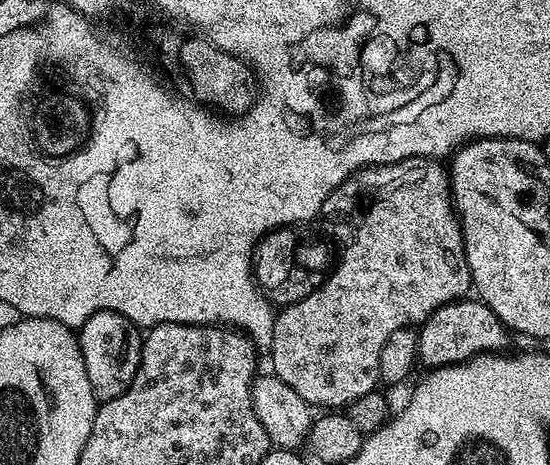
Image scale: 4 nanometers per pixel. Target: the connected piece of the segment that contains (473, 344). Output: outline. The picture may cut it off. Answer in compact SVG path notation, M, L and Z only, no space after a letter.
M480 299L452 301L434 311L420 326L417 334L418 362L429 369L440 365L457 365L479 353L500 353L506 348L510 330Z

